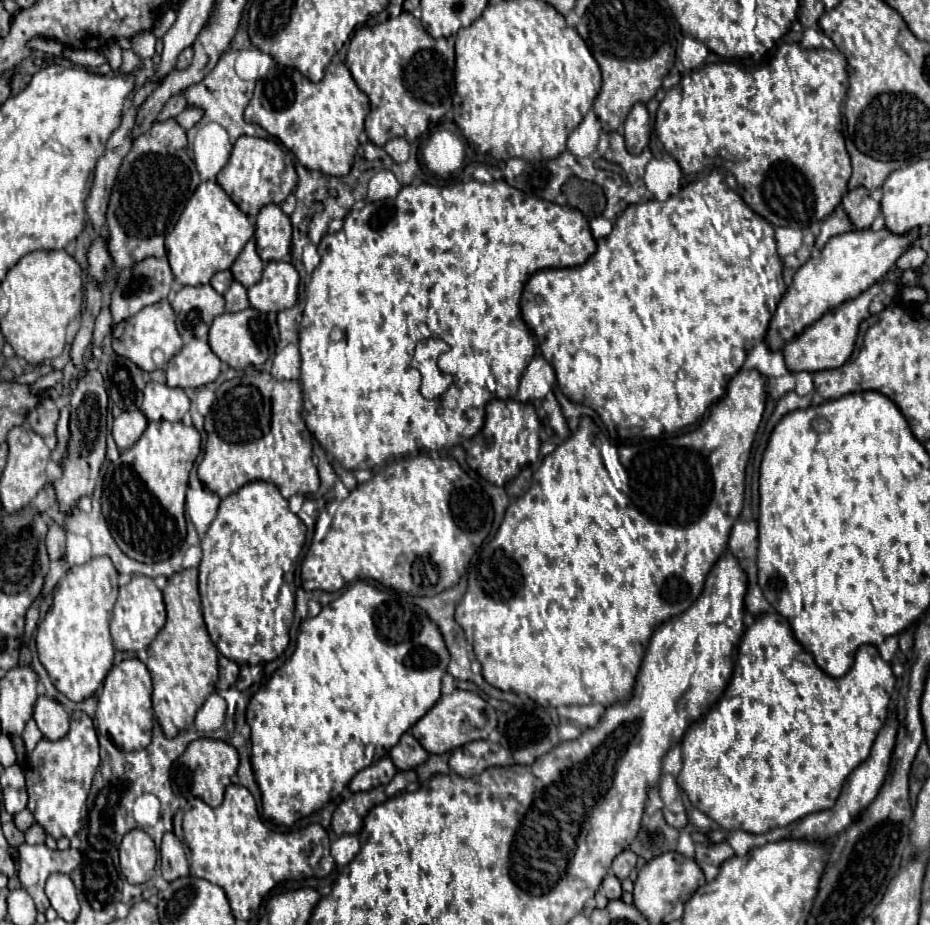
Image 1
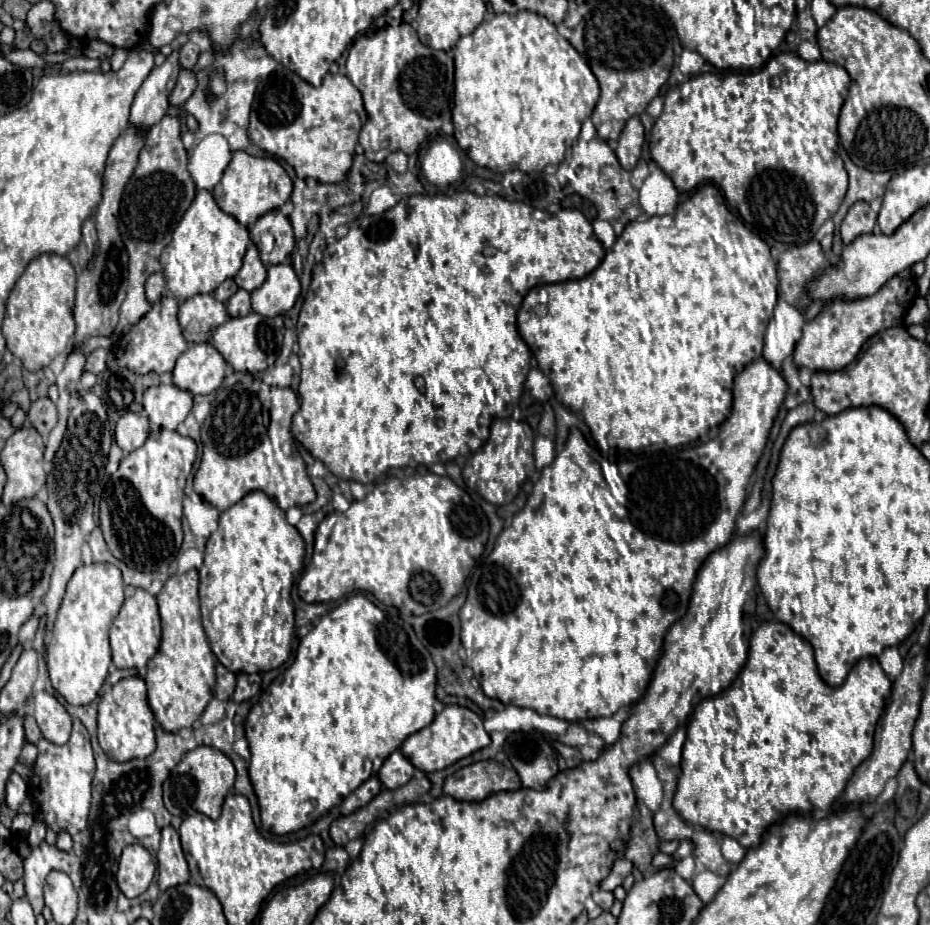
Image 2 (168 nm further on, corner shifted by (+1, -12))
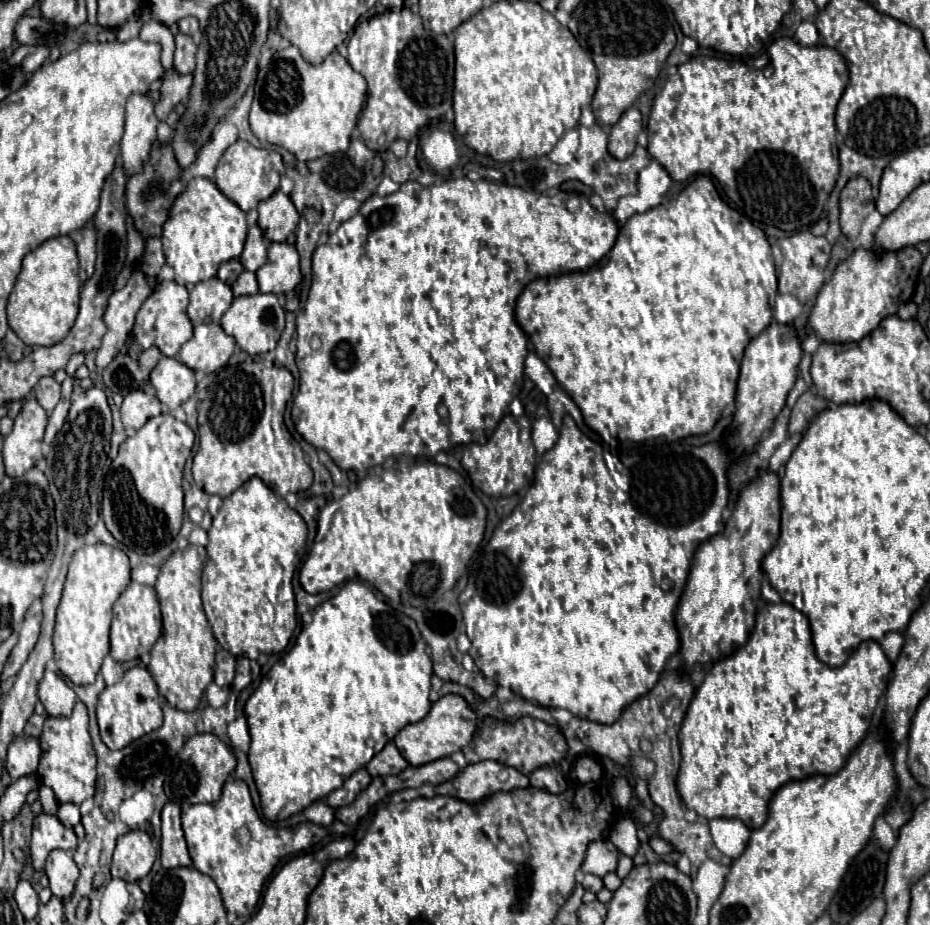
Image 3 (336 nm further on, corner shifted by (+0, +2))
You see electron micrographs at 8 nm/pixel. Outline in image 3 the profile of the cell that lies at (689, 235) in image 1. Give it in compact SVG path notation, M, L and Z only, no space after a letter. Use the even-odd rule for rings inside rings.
M700 174L677 197L673 197L656 208L650 208L642 214L634 214L622 226L612 250L592 268L588 268L584 272L568 272L568 274L560 274L560 276L536 278L524 288L524 292L518 297L515 306L516 321L530 336L536 354L546 362L546 366L554 372L560 386L578 404L578 408L582 410L584 422L600 436L606 446L609 446L611 450L616 449L616 454L628 454L633 443L636 446L636 443L647 442L646 440L649 439L661 438L666 441L677 441L678 438L684 438L684 436L706 434L712 430L712 426L720 418L722 410L734 402L736 380L738 380L738 370L740 370L740 360L742 360L744 348L748 346L748 342L754 336L762 334L768 328L770 320L774 321L776 296L780 294L777 290L776 295L776 276L778 281L780 266L784 260L784 254L782 254L780 246L776 244L780 238L771 245L768 244L770 238L764 233L759 225L734 208L730 208L720 198L710 176ZM714 222L718 222L718 228ZM606 412L608 412L608 416L606 416ZM626 446L628 446L628 453L619 452L621 447L625 448Z

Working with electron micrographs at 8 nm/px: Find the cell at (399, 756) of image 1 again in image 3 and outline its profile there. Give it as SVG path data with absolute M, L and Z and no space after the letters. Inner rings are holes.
M388 742L384 746L384 750L380 754L376 754L370 764L366 766L366 770L370 772L370 776L388 776L388 774L398 774L408 766L408 762L404 760L404 756L398 752L394 742Z

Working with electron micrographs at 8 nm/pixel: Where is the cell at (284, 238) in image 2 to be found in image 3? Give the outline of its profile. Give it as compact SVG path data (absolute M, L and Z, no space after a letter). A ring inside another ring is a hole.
M280 190L268 200L258 204L258 226L265 239L272 242L286 242L286 238L296 230L300 214L296 212L292 200Z

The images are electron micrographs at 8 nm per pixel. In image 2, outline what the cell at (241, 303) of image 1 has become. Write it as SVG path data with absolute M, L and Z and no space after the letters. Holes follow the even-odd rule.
M237 290L233 298L227 302L227 312L229 316L245 316L251 312L251 294L247 290Z

